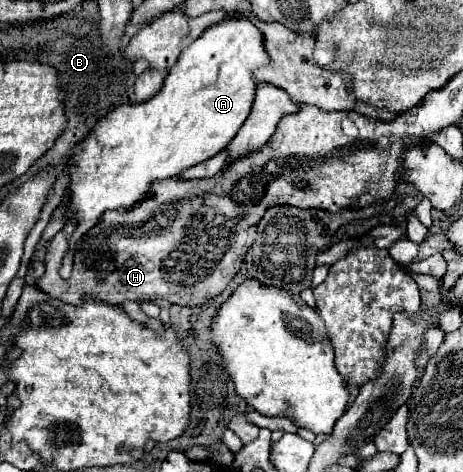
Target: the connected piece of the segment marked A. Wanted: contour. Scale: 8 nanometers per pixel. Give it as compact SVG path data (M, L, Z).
M230 17L222 23L208 27L190 47L180 53L176 65L168 71L168 77L158 95L144 103L120 105L104 119L100 119L90 137L72 151L70 157L70 207L68 213L76 213L78 227L70 239L70 247L94 227L106 209L132 207L148 195L150 183L156 179L168 179L180 175L184 169L198 165L220 153L246 121L256 95L254 71L270 65L270 57L264 49L264 35L246 17Z

